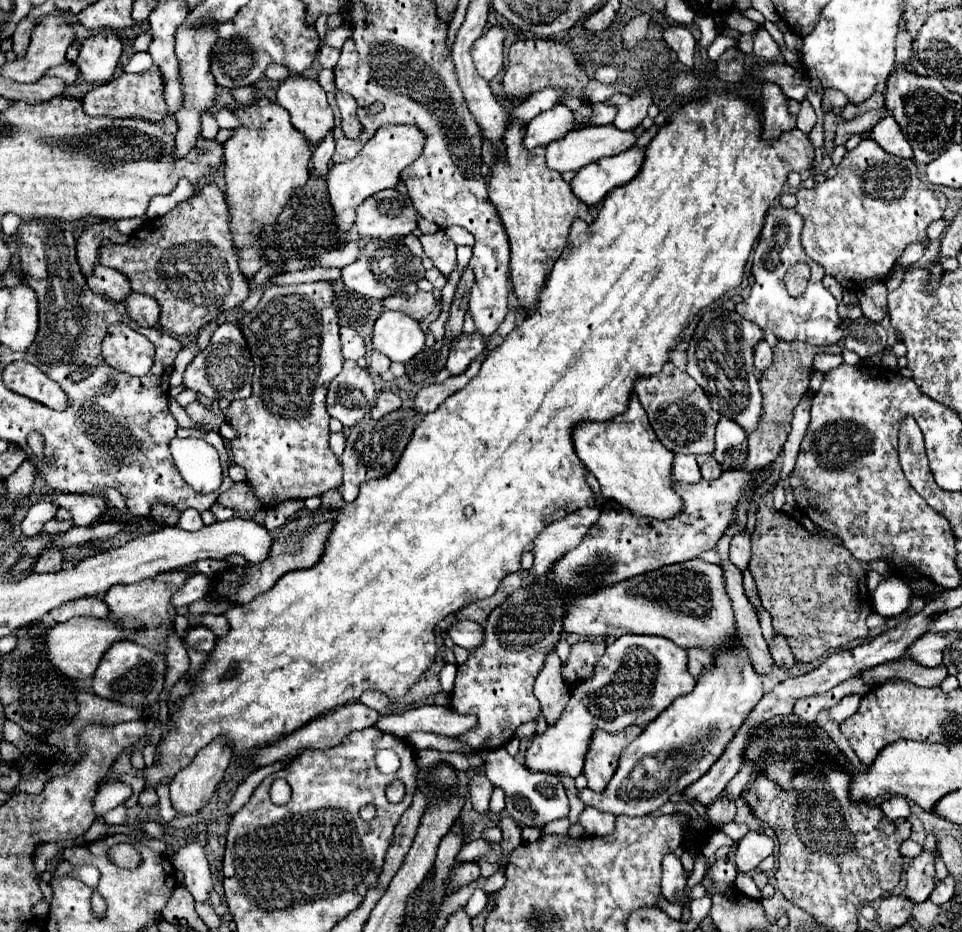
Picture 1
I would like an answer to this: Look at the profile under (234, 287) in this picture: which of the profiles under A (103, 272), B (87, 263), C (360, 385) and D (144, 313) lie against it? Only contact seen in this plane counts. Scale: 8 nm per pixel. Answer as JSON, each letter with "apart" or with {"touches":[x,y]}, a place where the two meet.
{"A":{"touches":[119,271]},"B":{"touches":[121,242]},"C":"apart","D":{"touches":[153,299]}}

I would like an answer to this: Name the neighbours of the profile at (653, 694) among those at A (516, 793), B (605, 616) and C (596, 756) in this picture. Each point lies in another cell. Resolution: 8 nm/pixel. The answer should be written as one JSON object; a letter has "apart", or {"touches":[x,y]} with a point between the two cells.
{"A":{"touches":[540,771]},"B":{"touches":[653,635]},"C":{"touches":[607,731]}}

